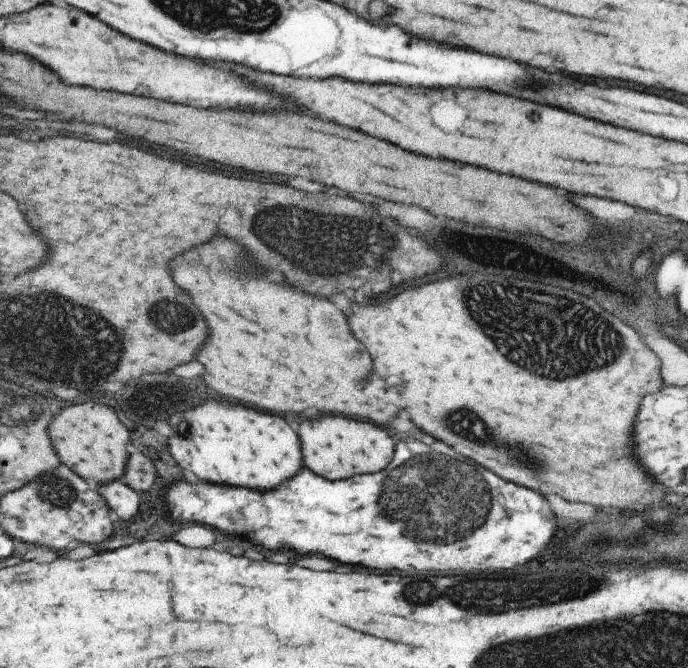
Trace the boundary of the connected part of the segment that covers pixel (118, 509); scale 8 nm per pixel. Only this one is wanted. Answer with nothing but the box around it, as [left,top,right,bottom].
[94,479,139,520]

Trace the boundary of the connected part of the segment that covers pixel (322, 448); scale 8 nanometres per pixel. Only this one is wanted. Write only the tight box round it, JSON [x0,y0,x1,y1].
[299,416,393,480]

